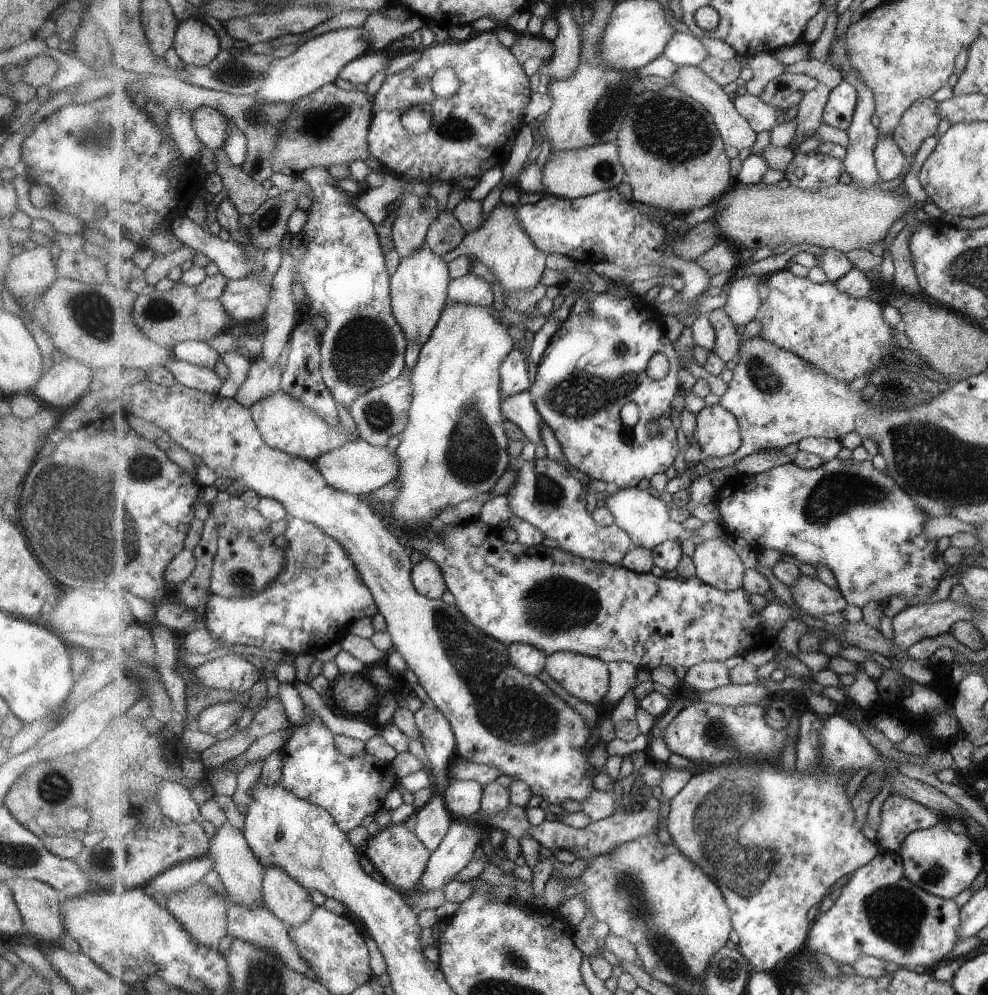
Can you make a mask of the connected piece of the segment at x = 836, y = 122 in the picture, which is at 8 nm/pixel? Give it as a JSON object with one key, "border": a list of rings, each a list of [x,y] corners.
{"border":[[[847,80],[841,81],[831,92],[824,111],[823,124],[847,132],[853,123],[858,104],[859,90]]]}

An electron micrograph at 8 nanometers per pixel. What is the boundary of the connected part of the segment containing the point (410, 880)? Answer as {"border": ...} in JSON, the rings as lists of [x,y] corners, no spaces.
{"border":[[[397,824],[385,828],[385,830],[371,837],[367,842],[366,853],[373,864],[379,878],[402,895],[416,893],[422,889],[421,880],[426,875],[432,852],[425,848],[425,844],[419,840],[413,830],[407,828],[407,824]]]}

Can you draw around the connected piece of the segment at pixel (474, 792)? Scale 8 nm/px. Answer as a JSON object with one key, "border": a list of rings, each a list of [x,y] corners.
{"border":[[[453,780],[445,790],[445,805],[456,820],[466,820],[482,808],[484,786],[476,781]]]}

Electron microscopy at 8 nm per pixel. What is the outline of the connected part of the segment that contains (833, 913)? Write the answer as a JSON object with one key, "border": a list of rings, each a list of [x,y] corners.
{"border":[[[881,850],[870,864],[849,874],[846,885],[835,895],[834,905],[824,914],[817,915],[806,943],[806,953],[815,959],[829,956],[836,965],[853,964],[861,956],[871,956],[915,970],[917,966],[933,966],[946,962],[957,942],[961,927],[962,908],[955,900],[931,895],[905,876],[903,858],[895,852]]]}

